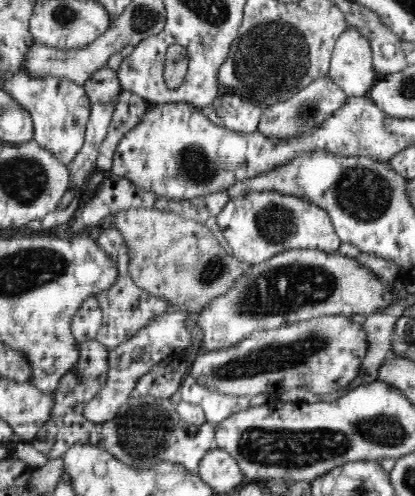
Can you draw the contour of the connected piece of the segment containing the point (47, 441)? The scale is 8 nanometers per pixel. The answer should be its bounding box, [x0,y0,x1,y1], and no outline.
[30,339,215,472]

